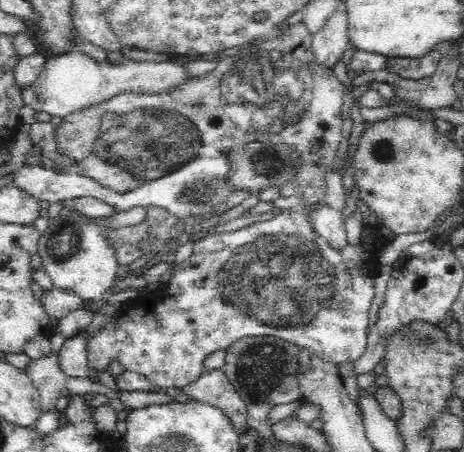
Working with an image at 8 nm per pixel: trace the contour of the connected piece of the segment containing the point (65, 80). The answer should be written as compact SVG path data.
M73 49L71 52L59 56L52 56L44 64L42 73L39 78L30 87L21 88L21 96L24 105L29 105L34 111L44 111L51 116L64 118L76 111L82 111L82 109L90 109L90 107L96 107L100 103L104 103L106 99L112 99L112 96L116 97L118 93L151 93L158 95L158 93L166 93L166 91L172 91L174 87L186 83L188 79L191 79L186 72L184 72L184 65L180 66L176 63L168 61L164 62L146 62L135 61L126 58L123 62L112 63L110 61L98 62L96 59Z

